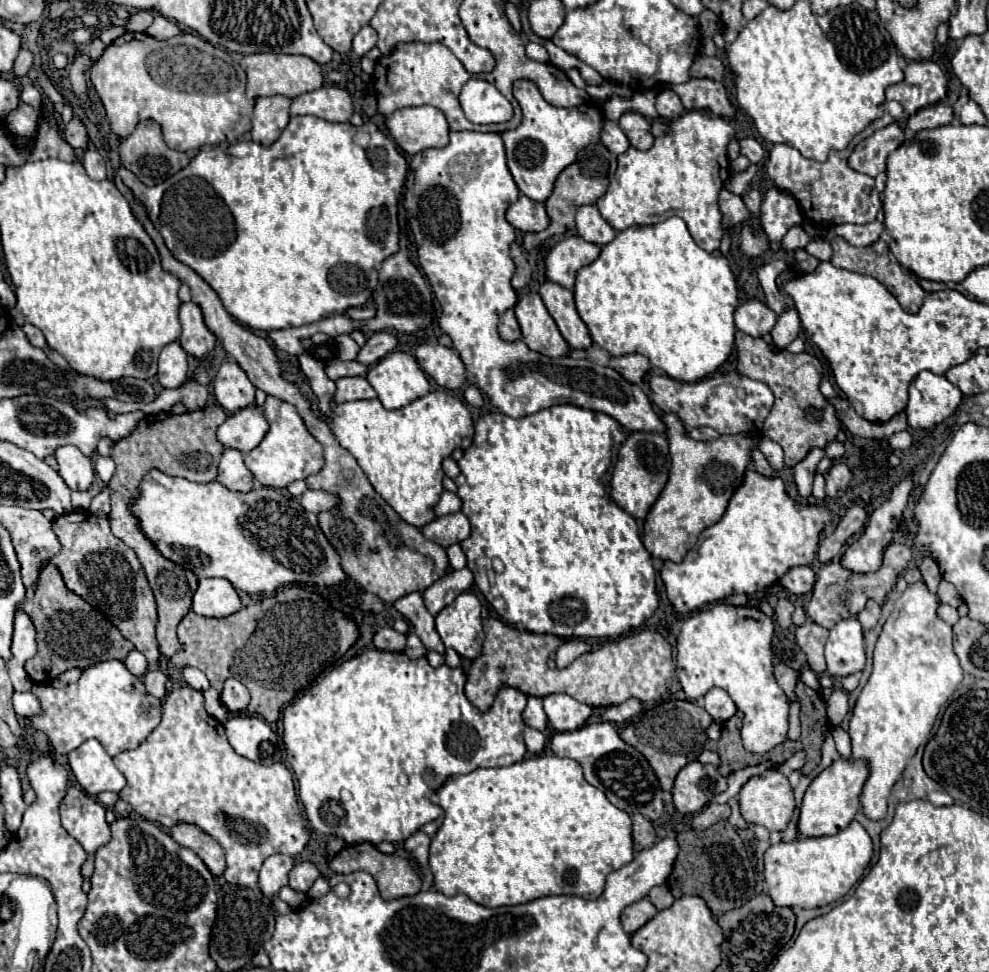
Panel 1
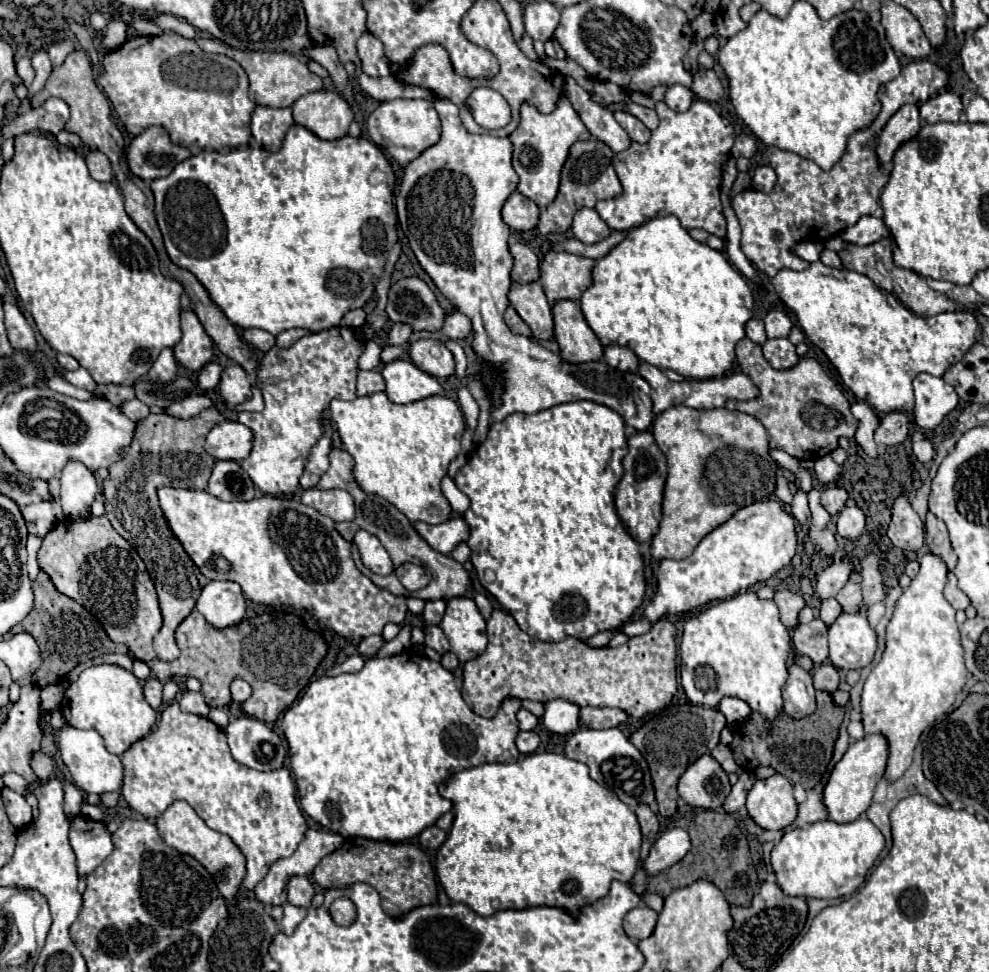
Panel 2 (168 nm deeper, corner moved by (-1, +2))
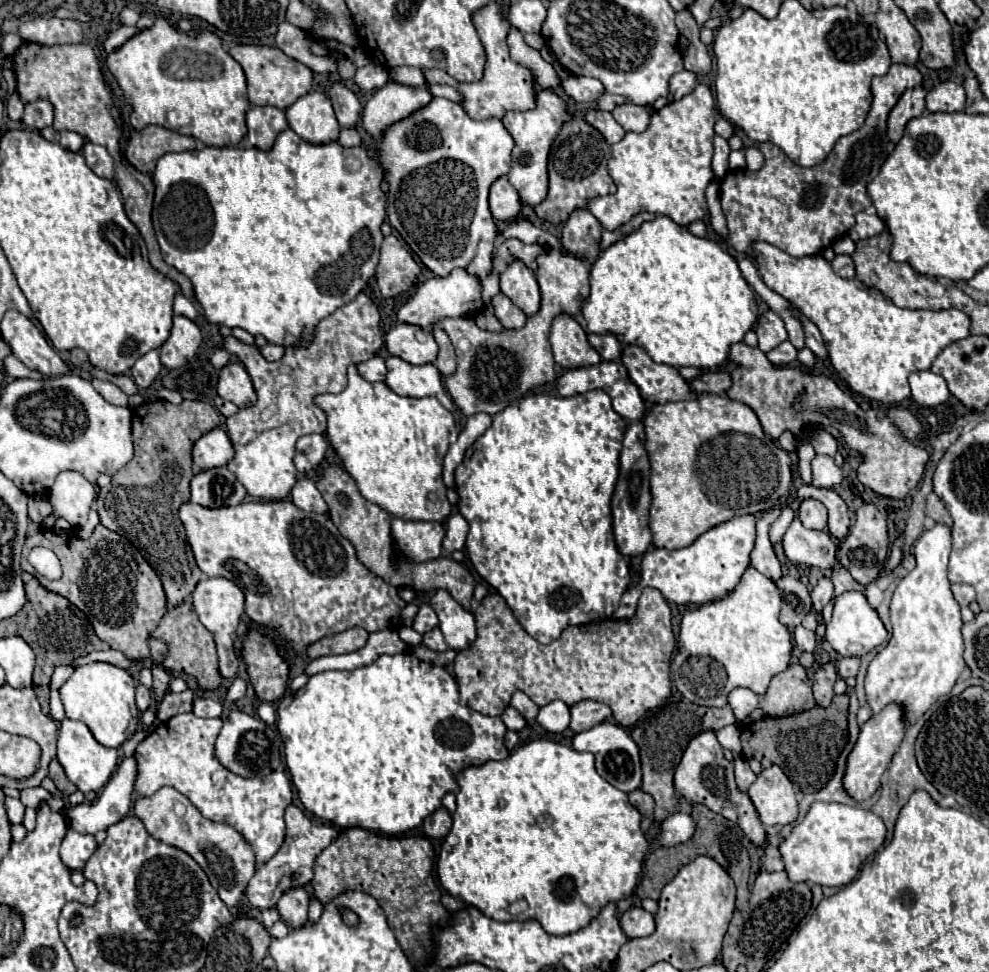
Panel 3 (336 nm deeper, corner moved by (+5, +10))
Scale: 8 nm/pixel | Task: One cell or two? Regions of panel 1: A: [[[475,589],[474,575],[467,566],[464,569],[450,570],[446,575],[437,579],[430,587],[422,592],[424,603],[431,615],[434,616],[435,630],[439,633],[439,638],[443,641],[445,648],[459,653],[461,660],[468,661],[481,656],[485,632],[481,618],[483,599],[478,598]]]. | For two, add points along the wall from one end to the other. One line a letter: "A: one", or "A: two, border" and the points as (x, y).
A: two, border (472, 590), (464, 590), (452, 602), (433, 615)

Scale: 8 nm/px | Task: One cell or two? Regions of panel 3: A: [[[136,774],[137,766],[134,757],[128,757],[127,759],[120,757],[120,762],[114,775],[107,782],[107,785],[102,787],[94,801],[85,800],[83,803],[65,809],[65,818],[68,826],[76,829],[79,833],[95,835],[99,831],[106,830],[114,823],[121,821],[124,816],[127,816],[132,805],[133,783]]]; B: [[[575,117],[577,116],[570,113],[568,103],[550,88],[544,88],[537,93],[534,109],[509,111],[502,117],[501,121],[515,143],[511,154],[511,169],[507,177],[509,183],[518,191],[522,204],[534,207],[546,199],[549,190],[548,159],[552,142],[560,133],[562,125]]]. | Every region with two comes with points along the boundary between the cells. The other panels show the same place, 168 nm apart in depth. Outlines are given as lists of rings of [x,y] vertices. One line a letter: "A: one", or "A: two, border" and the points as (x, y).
A: one
B: one

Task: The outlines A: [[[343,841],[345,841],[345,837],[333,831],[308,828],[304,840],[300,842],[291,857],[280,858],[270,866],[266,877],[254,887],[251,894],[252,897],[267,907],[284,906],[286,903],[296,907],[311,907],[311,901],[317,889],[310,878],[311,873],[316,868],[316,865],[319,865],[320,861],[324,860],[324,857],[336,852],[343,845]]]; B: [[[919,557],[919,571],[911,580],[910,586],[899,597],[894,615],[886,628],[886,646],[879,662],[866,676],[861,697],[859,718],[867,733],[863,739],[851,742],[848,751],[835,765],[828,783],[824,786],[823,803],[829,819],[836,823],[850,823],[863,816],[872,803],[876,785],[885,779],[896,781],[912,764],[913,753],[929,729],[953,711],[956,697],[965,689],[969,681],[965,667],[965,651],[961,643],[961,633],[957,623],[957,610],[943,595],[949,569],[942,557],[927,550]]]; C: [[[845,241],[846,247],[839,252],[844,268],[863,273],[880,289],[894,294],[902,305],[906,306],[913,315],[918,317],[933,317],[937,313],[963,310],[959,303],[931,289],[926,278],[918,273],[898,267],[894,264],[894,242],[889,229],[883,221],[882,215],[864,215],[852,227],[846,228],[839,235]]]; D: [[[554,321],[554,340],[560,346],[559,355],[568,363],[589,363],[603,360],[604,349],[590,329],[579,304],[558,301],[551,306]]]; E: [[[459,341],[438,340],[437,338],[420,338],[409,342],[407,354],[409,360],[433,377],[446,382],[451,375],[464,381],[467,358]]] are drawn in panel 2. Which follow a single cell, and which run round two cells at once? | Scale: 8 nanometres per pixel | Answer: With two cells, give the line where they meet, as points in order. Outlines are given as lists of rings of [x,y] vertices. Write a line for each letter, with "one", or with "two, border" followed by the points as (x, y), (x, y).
A: two, border (309, 877), (294, 875), (289, 879), (286, 886), (287, 902)
B: two, border (867, 734), (879, 732), (887, 741), (888, 755), (883, 778)
C: two, border (889, 237), (879, 238), (869, 244), (860, 245), (852, 242), (847, 244)
D: one
E: two, border (444, 341), (444, 345), (453, 356), (455, 373)

